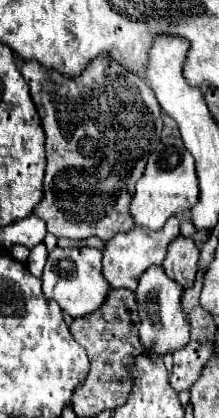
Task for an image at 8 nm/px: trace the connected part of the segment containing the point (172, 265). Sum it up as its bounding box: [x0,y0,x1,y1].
[163,239,199,289]

